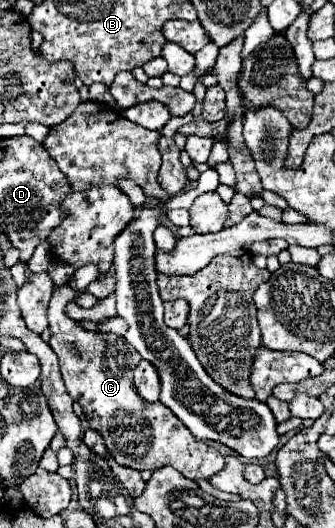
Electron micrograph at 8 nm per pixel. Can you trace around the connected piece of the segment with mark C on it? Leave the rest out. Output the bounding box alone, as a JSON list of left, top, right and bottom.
[46,283,224,479]

